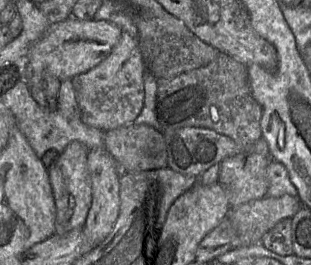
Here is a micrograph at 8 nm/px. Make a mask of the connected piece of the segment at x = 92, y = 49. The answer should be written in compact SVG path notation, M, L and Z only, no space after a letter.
M72 16L53 23L44 36L36 42L26 55L27 66L23 67L24 79L31 85L41 86L44 74L52 74L60 81L73 79L103 61L118 43L122 29L104 20L78 20Z

